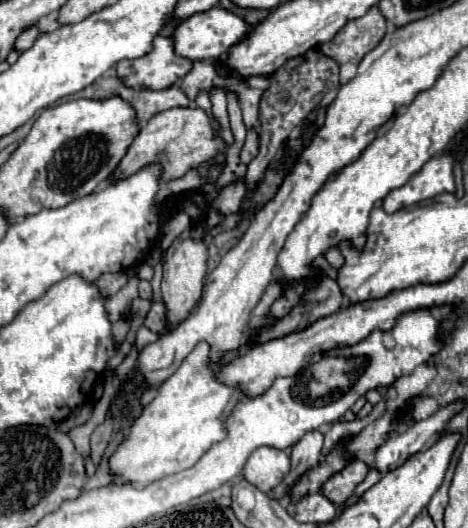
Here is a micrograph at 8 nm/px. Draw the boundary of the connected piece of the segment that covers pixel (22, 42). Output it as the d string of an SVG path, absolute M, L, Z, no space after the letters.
M32 27L32 29L28 29L28 33L22 33L18 39L16 39L16 51L18 53L24 53L26 49L30 49L32 47L32 43L36 41L36 37L38 37L38 27Z

